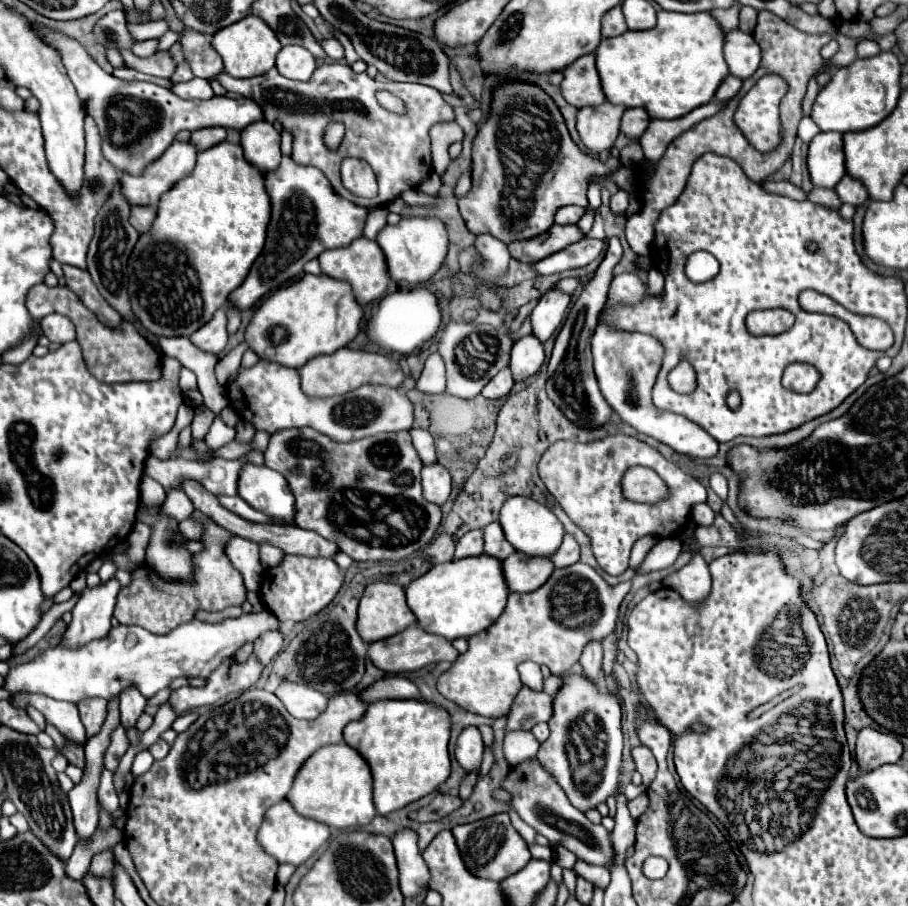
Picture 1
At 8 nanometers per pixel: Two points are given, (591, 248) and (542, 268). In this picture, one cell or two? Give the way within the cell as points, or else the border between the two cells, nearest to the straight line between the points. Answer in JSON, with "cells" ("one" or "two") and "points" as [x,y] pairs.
{"cells":"one","points":[[567,262]]}

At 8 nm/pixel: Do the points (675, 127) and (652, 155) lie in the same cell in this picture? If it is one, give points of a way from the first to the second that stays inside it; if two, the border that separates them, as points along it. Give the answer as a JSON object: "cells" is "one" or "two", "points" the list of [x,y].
{"cells":"one","points":[[663,141]]}

